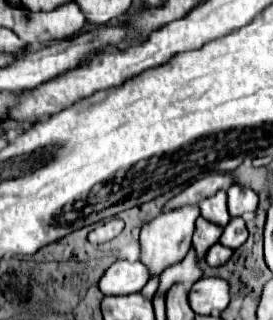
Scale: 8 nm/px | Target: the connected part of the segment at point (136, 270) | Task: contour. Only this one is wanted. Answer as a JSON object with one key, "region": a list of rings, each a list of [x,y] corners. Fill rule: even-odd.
{"region":[[[117,260],[113,262],[105,274],[99,280],[99,290],[105,296],[123,296],[123,294],[133,294],[141,292],[141,288],[149,280],[149,270],[141,262],[127,262],[127,260]]]}

